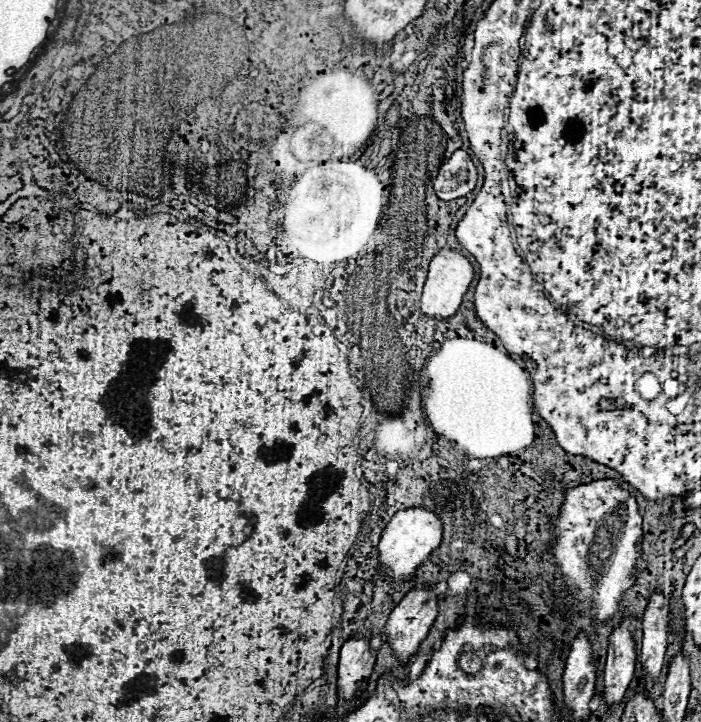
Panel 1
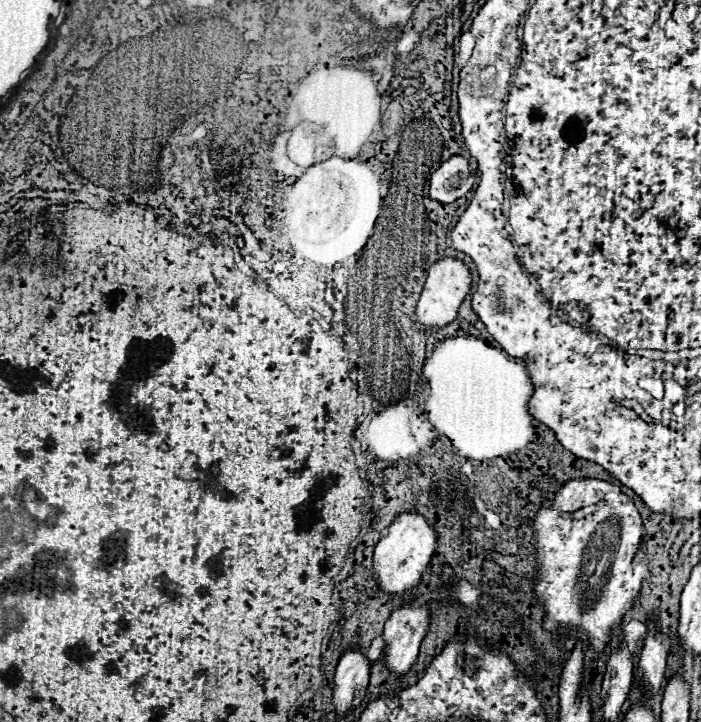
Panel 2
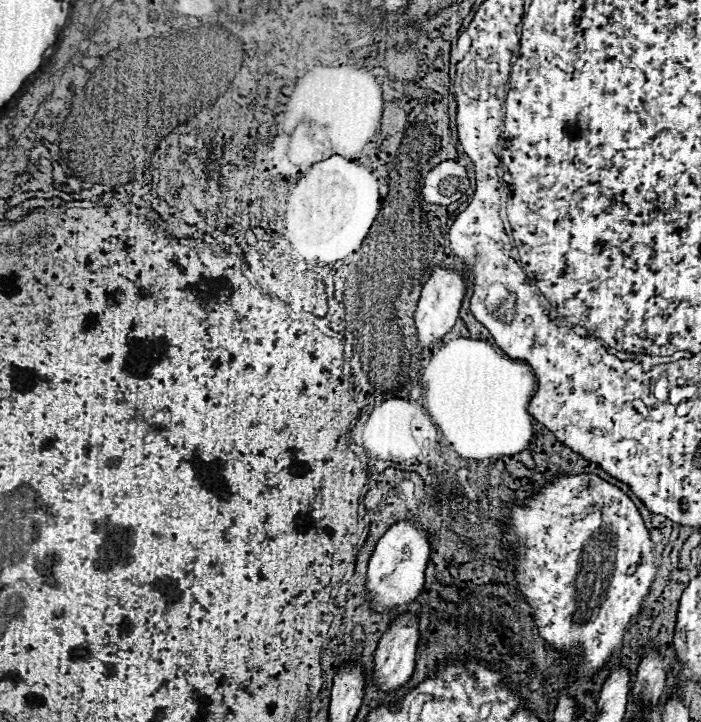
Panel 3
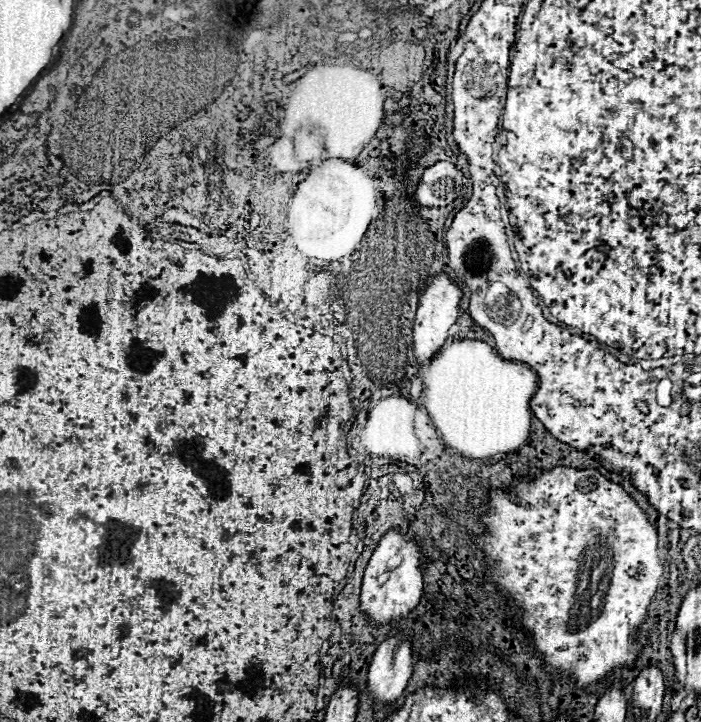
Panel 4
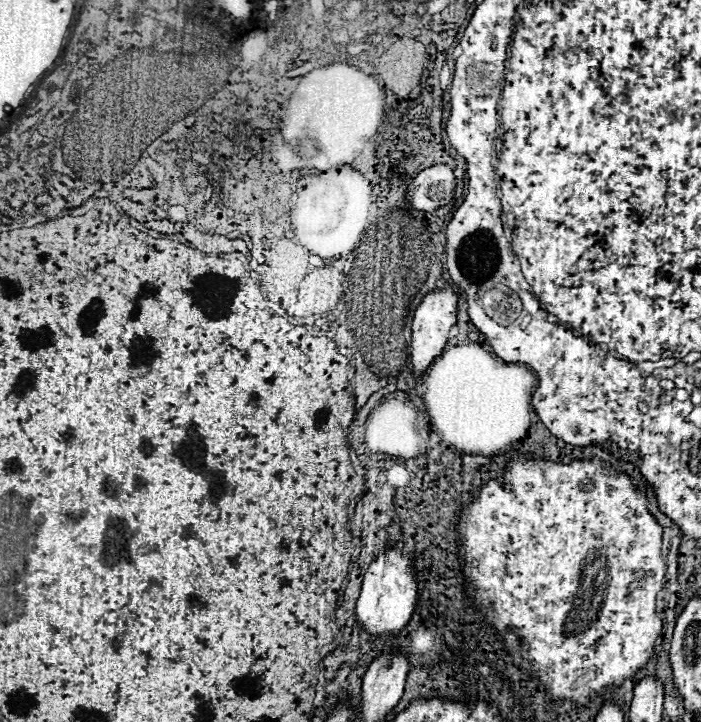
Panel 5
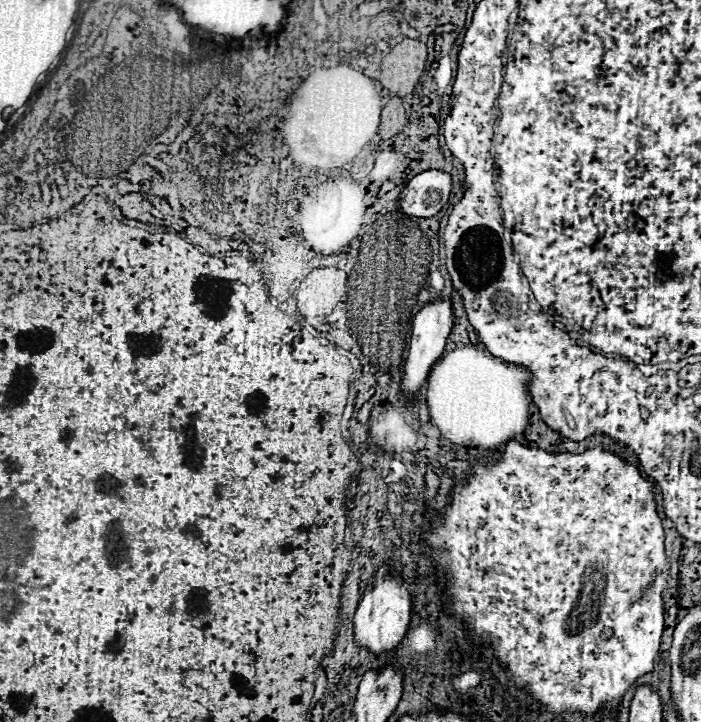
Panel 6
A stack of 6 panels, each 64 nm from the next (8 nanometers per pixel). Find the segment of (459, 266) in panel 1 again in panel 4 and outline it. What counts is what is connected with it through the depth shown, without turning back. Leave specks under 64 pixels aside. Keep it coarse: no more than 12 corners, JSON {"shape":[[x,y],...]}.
{"shape":[[444,272],[430,280],[414,318],[420,364],[446,342],[462,288]]}

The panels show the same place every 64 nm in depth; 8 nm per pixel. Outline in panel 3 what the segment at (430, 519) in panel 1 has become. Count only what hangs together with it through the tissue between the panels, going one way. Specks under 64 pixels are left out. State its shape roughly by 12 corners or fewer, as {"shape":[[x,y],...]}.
{"shape":[[400,520],[378,540],[366,598],[376,612],[416,600],[428,532]]}

